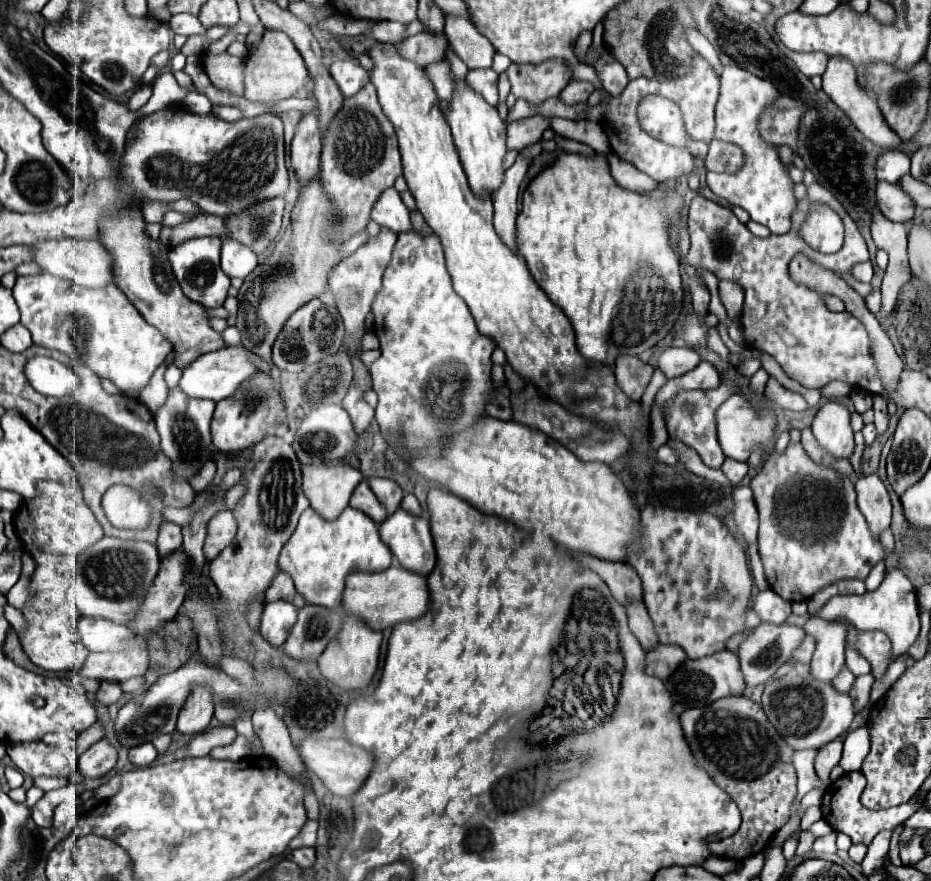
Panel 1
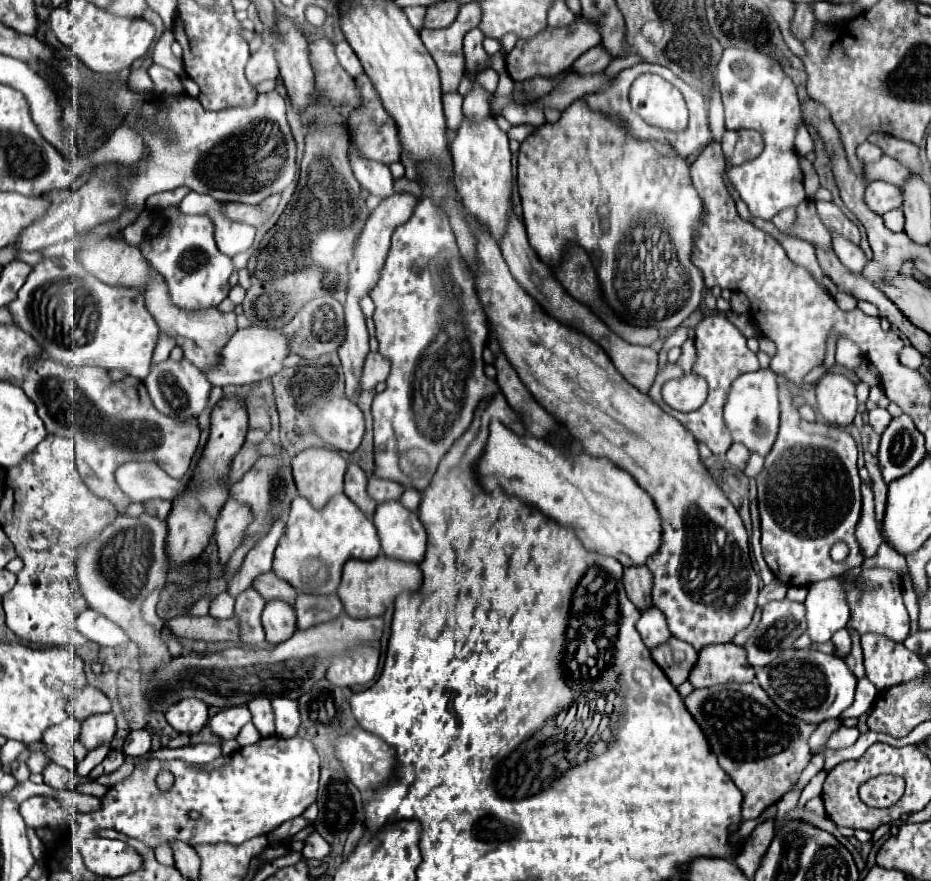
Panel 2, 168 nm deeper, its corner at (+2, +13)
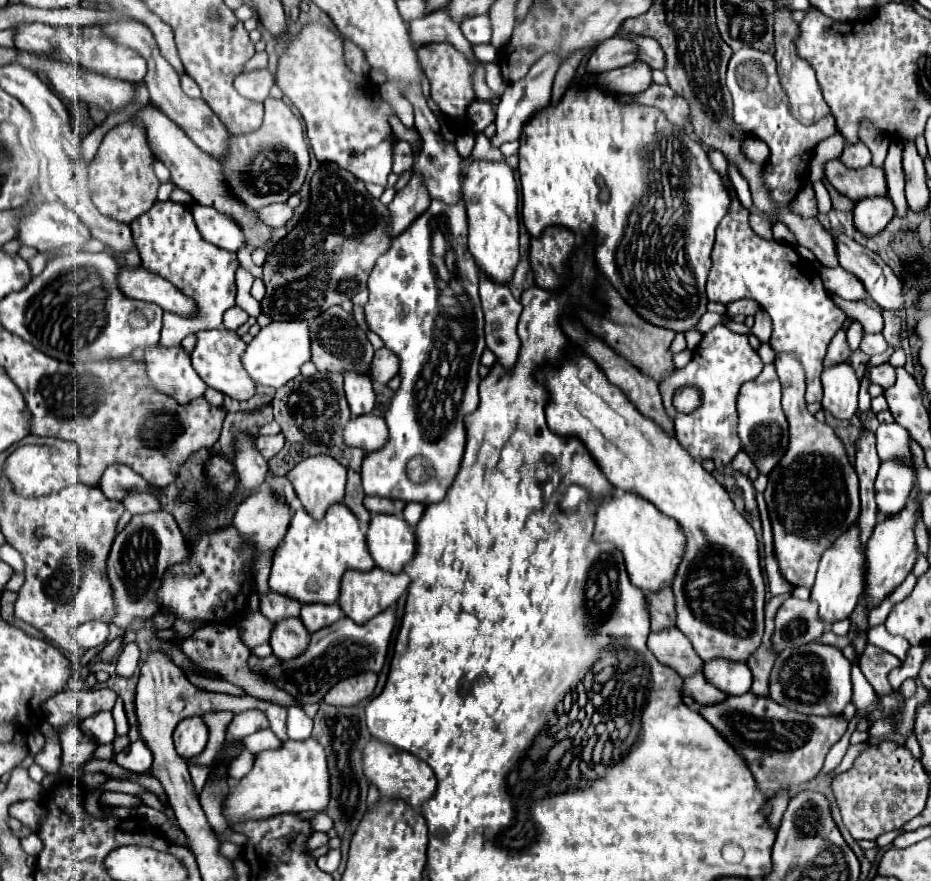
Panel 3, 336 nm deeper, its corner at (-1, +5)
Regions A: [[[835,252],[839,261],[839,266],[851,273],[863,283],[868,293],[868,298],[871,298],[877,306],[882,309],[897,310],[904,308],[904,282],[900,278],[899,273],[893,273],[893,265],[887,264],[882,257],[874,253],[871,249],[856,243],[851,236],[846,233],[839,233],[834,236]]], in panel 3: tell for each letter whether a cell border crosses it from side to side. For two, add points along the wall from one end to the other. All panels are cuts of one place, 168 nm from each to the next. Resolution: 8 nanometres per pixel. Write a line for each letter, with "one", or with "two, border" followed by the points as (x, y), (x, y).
A: one

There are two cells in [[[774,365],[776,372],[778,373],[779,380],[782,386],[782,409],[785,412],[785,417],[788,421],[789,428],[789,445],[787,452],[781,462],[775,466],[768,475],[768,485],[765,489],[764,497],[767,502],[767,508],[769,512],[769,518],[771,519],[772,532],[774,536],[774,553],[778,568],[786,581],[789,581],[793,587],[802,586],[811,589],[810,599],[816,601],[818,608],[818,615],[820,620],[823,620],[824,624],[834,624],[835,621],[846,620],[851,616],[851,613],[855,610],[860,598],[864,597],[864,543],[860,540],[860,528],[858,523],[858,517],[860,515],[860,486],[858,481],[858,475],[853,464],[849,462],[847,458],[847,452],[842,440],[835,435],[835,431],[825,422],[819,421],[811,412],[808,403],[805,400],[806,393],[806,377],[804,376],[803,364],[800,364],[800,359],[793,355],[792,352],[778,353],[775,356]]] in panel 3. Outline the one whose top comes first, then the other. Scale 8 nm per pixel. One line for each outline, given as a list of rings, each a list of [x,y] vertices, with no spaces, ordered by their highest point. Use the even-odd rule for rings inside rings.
[[[792,352],[778,353],[774,365],[782,386],[782,409],[788,421],[789,445],[781,462],[768,475],[768,485],[764,497],[767,502],[769,518],[771,519],[774,536],[774,553],[778,568],[786,581],[793,587],[812,588],[816,573],[826,549],[834,544],[851,525],[858,522],[860,515],[860,486],[858,475],[853,464],[847,458],[847,452],[842,440],[825,422],[819,421],[811,412],[805,400],[806,377],[803,364]]]
[[[856,522],[846,532],[843,532],[842,536],[838,540],[835,540],[834,544],[822,554],[816,579],[811,588],[810,599],[816,601],[819,618],[823,620],[824,624],[828,625],[834,624],[835,621],[842,621],[849,618],[855,610],[858,601],[864,595],[864,543],[860,540],[859,523]]]

